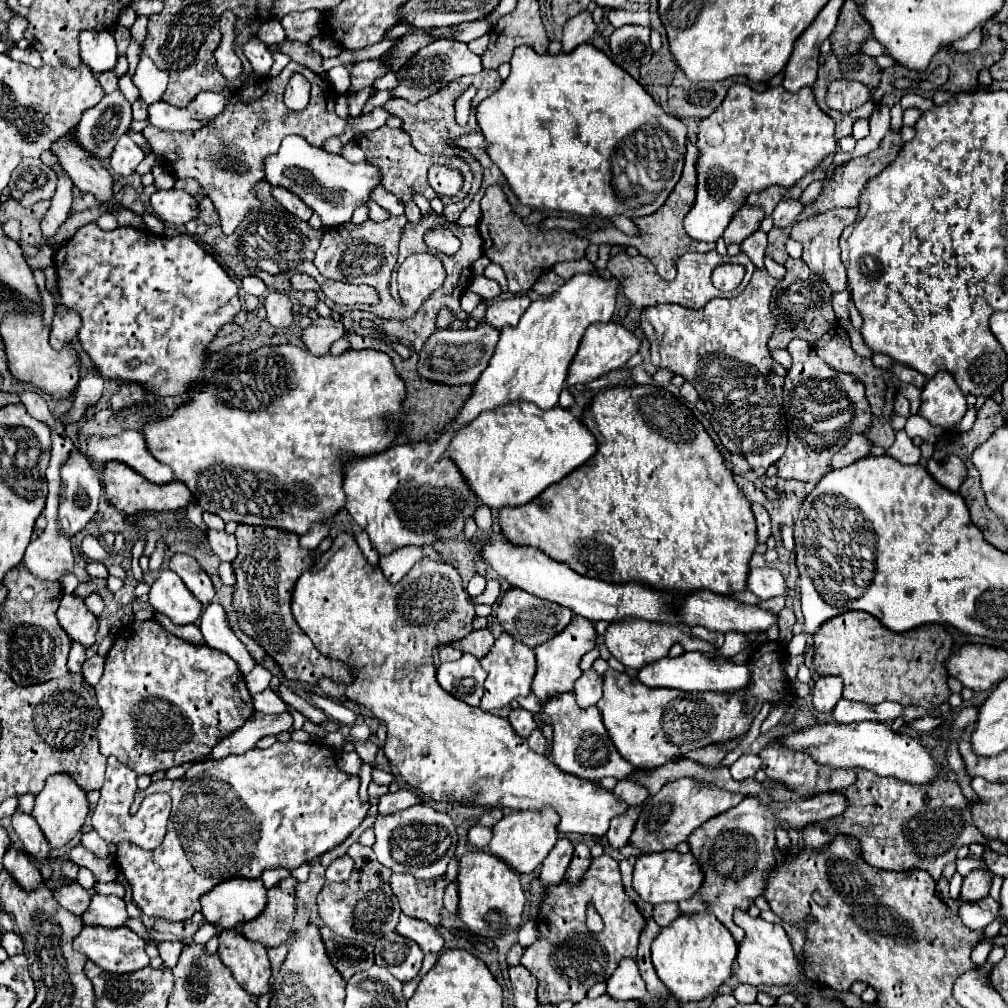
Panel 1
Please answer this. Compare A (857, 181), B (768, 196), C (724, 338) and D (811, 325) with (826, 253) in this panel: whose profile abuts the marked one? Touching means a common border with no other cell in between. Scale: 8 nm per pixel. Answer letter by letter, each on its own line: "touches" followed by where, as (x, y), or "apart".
A: touches (827, 210)
B: apart
C: apart
D: touches (817, 274)

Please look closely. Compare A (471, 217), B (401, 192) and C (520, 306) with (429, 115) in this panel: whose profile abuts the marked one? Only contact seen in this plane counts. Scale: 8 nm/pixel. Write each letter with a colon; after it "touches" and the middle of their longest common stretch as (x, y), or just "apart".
A: touches (461, 212)
B: touches (412, 146)
C: apart

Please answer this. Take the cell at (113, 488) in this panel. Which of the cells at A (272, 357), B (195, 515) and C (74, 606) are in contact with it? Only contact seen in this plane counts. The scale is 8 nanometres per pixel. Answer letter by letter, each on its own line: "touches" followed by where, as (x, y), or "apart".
A: touches (188, 488)
B: touches (187, 504)
C: apart

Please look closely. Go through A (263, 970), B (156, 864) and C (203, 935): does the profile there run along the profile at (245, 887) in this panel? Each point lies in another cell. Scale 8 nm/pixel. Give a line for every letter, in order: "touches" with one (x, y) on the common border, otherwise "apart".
A: touches (226, 929)
B: touches (222, 883)
C: touches (212, 924)

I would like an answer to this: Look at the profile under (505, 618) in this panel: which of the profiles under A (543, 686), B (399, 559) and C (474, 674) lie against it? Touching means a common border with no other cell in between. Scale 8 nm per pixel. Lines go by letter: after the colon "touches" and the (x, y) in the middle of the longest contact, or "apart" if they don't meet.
A: touches (556, 634)
B: apart
C: apart

